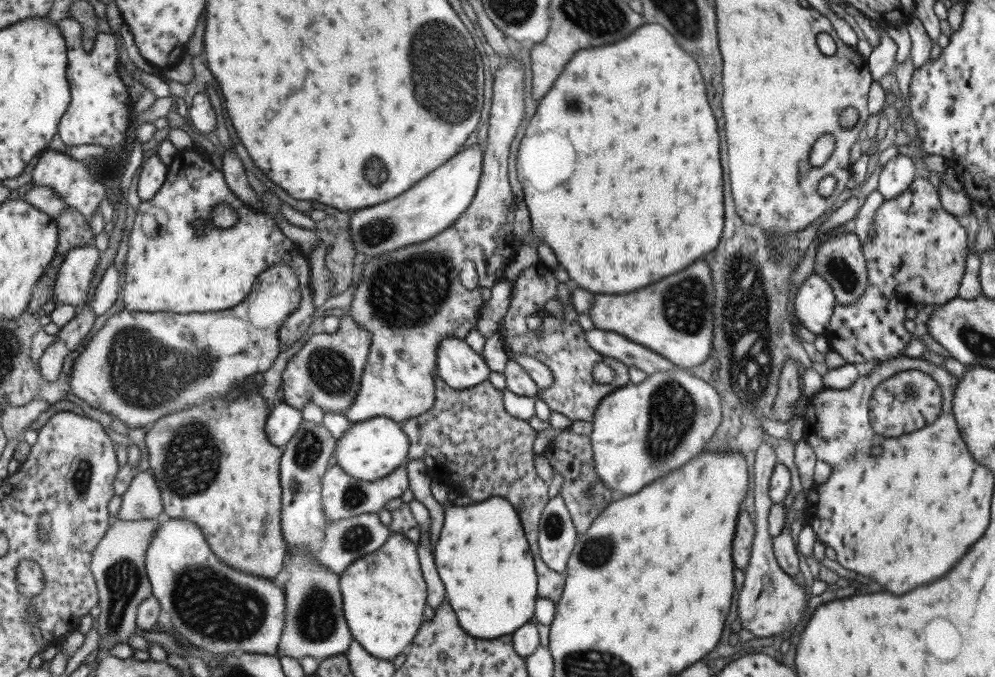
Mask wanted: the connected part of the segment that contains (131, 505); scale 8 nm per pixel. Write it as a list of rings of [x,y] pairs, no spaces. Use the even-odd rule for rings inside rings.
[[[138,471],[131,479],[127,491],[121,496],[122,503],[115,516],[119,520],[141,520],[162,518],[162,500],[159,494],[159,488],[155,484],[154,476],[146,471]]]

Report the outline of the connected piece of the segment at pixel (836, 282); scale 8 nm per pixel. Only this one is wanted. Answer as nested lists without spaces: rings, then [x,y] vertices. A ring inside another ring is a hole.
[[[841,232],[818,243],[813,258],[812,274],[820,276],[830,287],[837,305],[854,303],[866,290],[865,259],[861,254],[857,235],[852,232]]]

